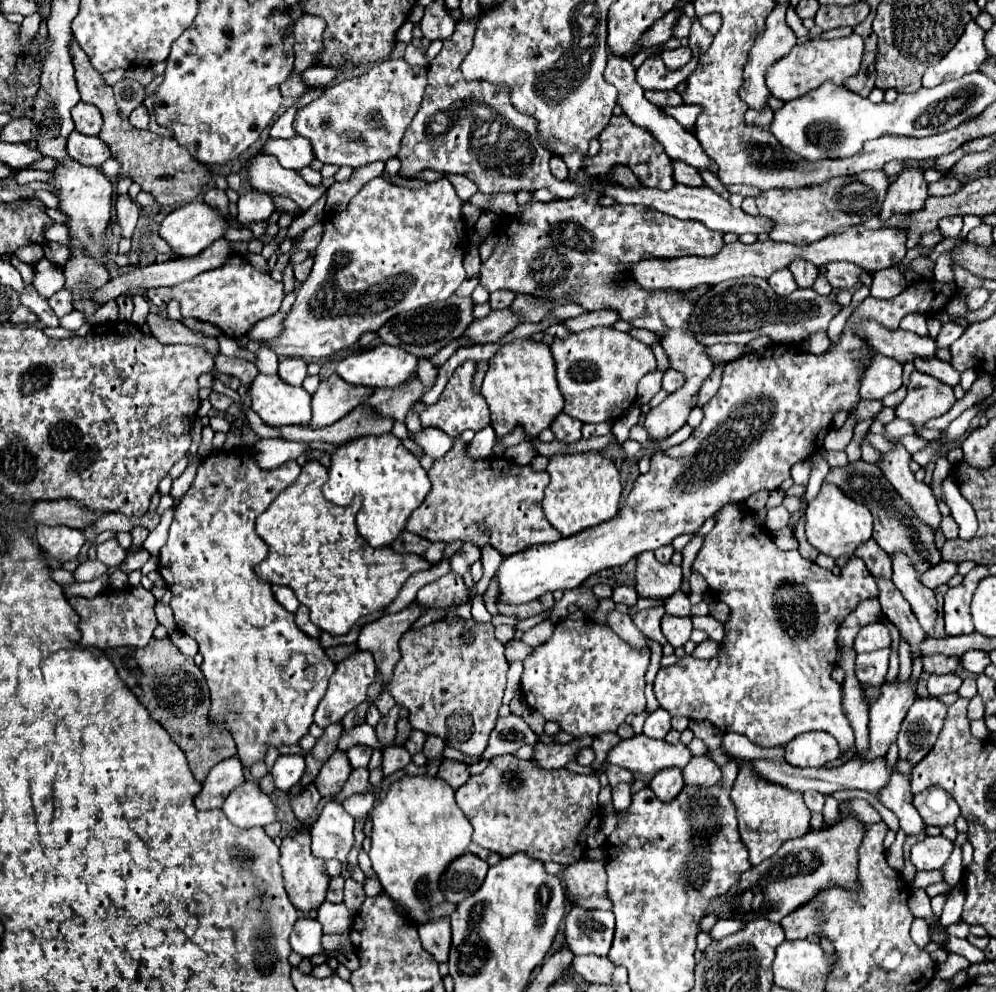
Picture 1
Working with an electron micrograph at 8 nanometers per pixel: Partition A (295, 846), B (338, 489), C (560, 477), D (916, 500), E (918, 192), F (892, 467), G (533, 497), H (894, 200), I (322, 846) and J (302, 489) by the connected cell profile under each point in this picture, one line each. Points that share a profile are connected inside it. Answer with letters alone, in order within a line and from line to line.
A
B
C
D F
E H
G
I
J

